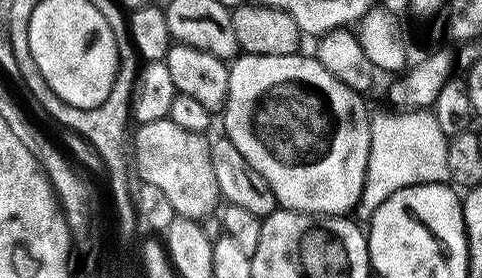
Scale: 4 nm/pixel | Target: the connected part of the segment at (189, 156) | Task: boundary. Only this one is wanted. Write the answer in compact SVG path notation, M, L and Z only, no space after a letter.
M170 118L143 122L131 138L131 158L142 183L153 184L167 196L177 216L200 220L219 206L215 168L211 164L210 139L205 134L187 132Z

